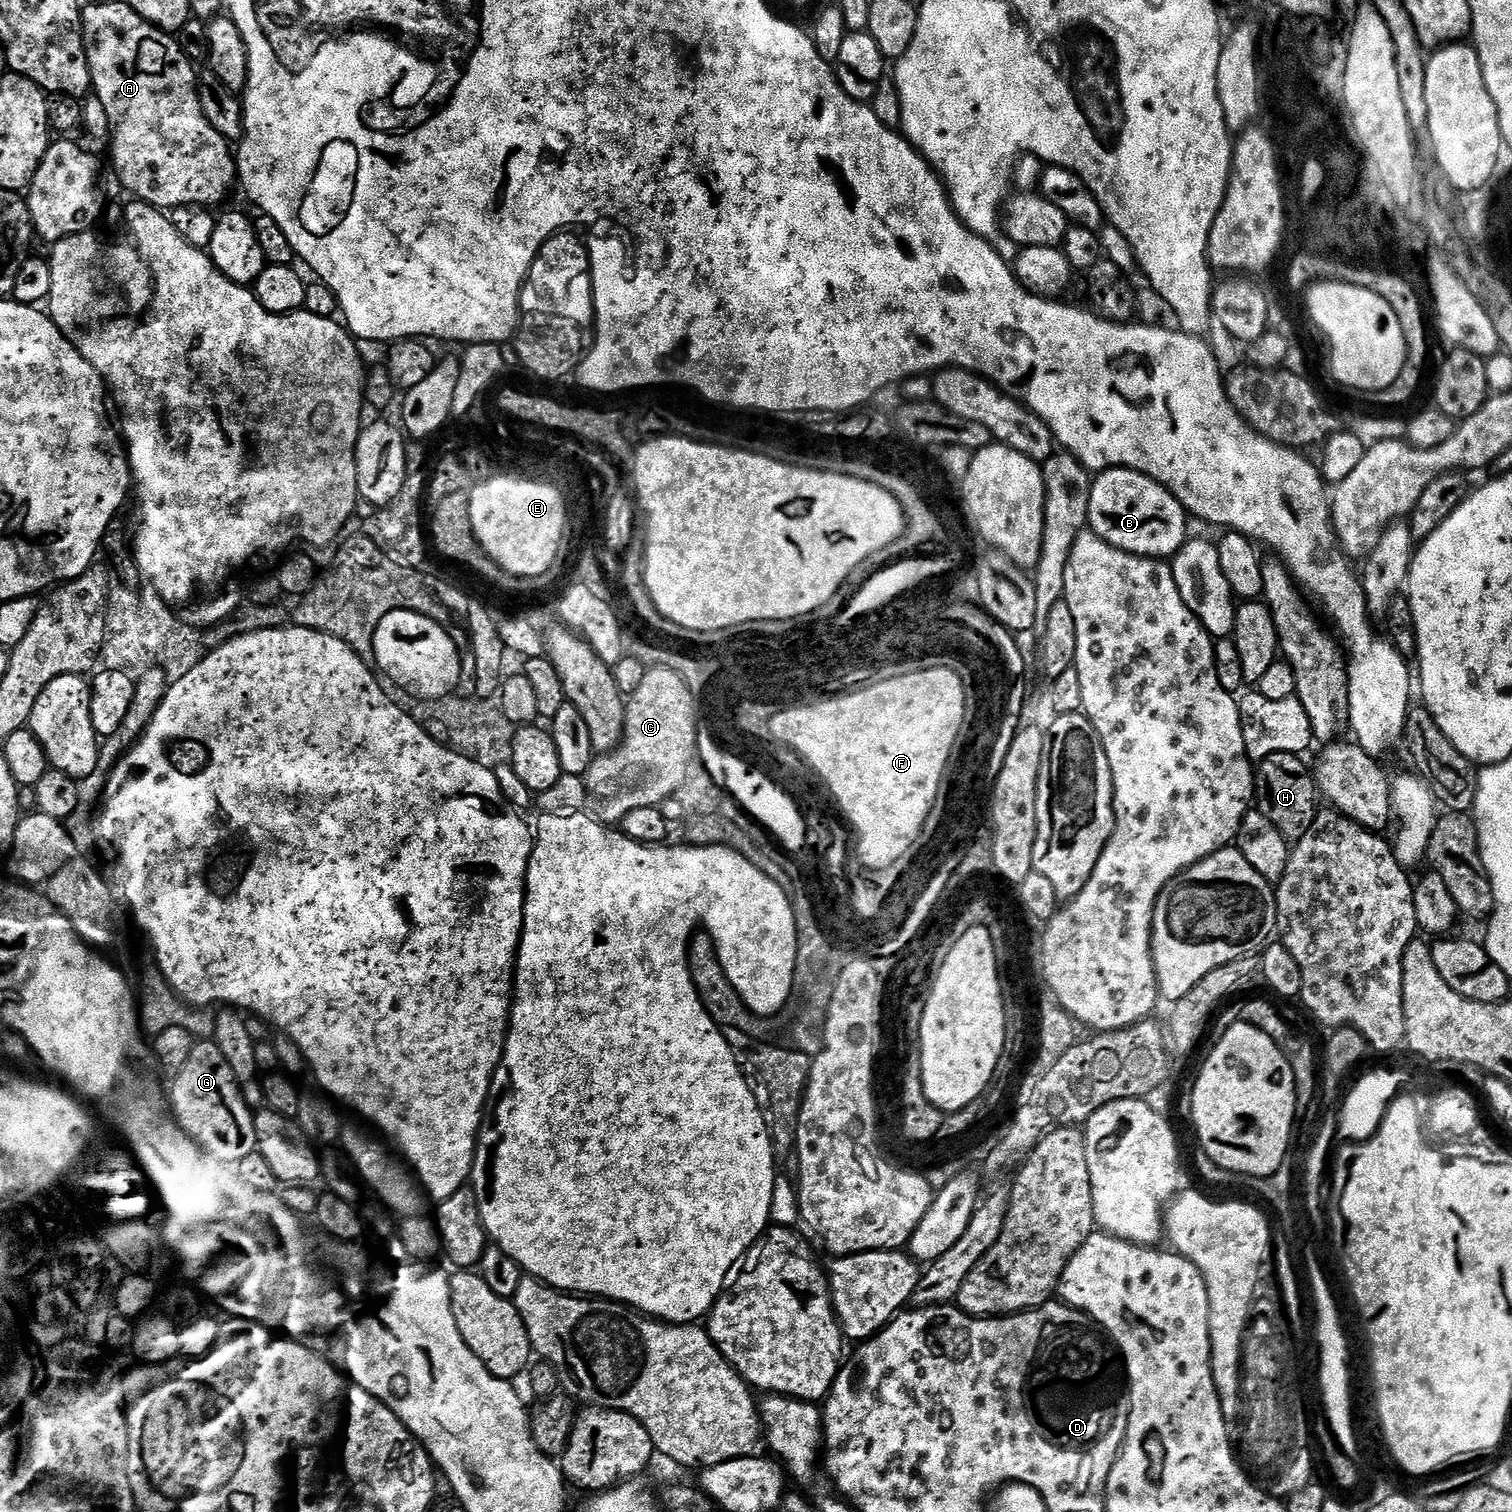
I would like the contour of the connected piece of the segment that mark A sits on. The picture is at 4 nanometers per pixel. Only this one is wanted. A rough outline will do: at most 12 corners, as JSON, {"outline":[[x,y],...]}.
{"outline":[[83,9],[116,176],[154,208],[238,184],[175,35]]}

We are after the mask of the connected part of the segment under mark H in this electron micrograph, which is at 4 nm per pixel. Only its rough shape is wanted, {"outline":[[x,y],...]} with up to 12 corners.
{"outline":[[1294,752],[1254,768],[1254,804],[1290,842],[1316,821],[1316,777]]}

